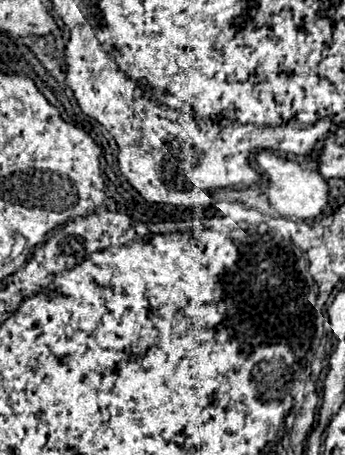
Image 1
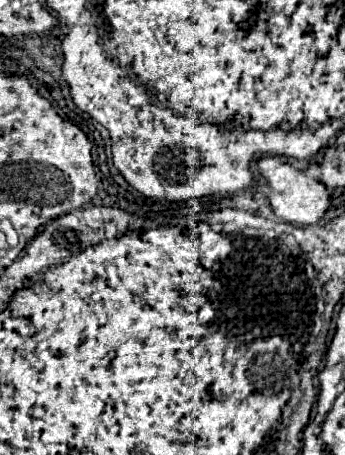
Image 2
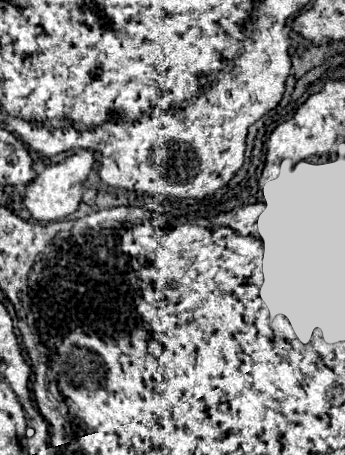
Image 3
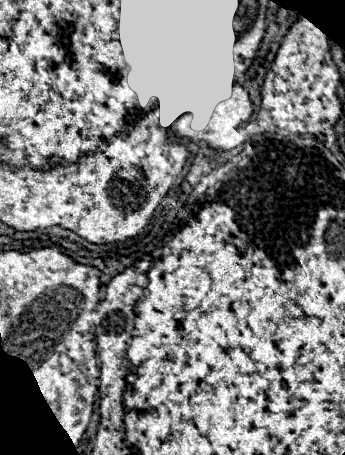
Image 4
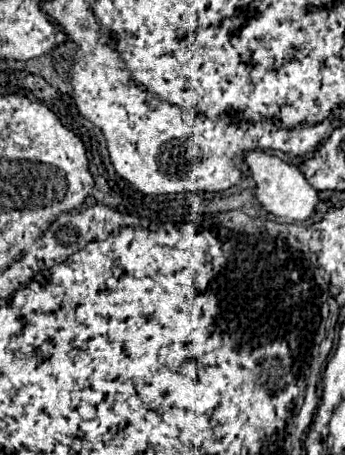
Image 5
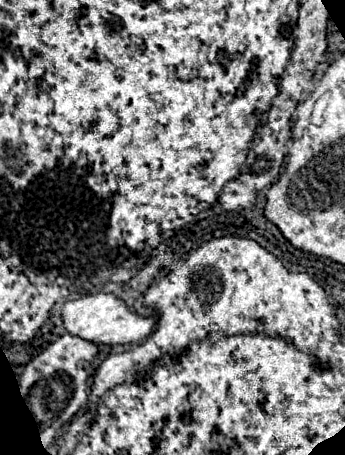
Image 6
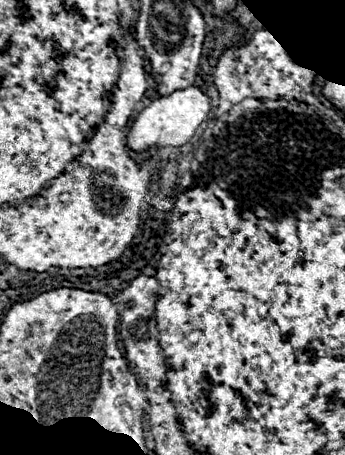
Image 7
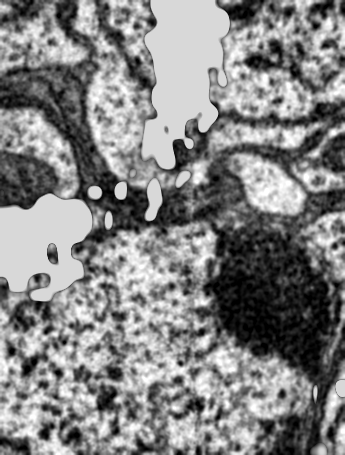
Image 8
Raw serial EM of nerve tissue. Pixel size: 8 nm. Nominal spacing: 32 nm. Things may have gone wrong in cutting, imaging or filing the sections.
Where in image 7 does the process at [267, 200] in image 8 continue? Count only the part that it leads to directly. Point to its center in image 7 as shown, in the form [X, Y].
[173, 120]

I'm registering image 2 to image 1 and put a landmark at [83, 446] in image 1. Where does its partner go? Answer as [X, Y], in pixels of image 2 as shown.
[78, 440]

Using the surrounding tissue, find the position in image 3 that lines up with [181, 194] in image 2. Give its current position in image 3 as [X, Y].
[169, 193]

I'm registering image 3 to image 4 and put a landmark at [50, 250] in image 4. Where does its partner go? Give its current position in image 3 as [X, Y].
[275, 136]

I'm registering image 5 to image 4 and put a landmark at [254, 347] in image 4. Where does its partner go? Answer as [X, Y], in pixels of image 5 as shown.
[133, 357]

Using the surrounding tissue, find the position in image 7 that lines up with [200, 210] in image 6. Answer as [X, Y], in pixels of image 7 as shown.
[162, 258]

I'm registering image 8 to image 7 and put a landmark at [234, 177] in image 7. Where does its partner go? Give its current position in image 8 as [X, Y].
[242, 267]

